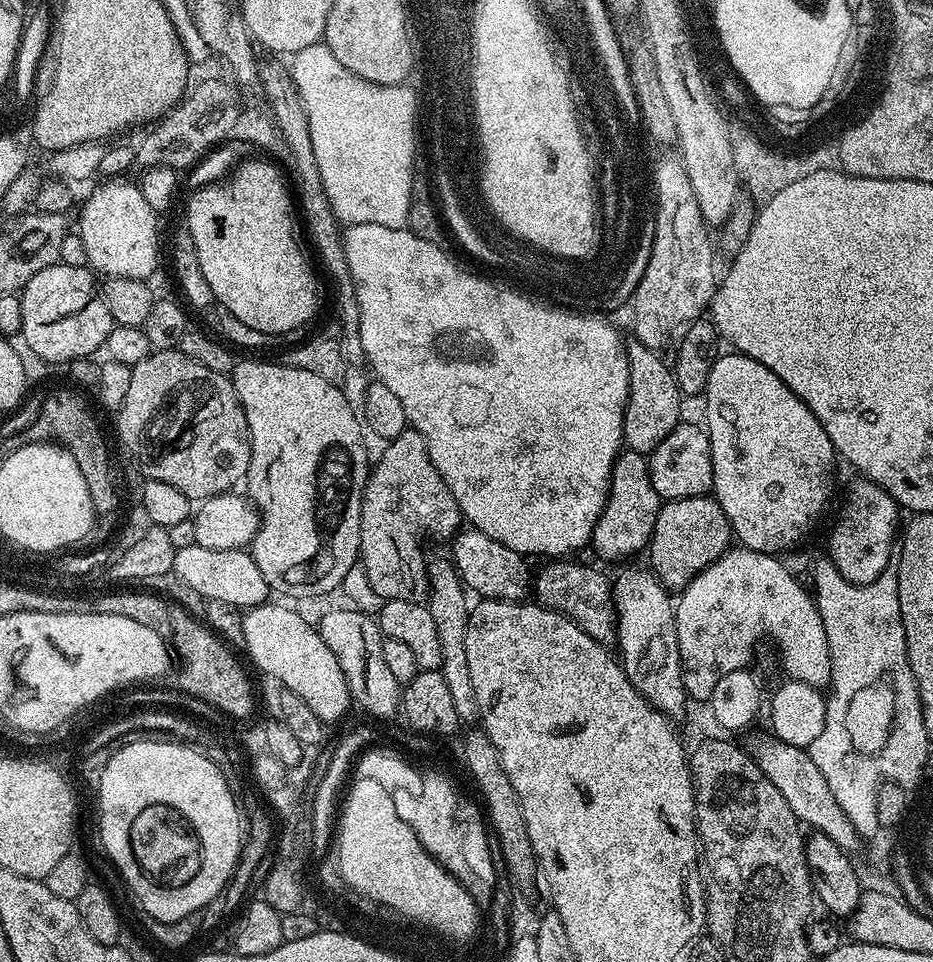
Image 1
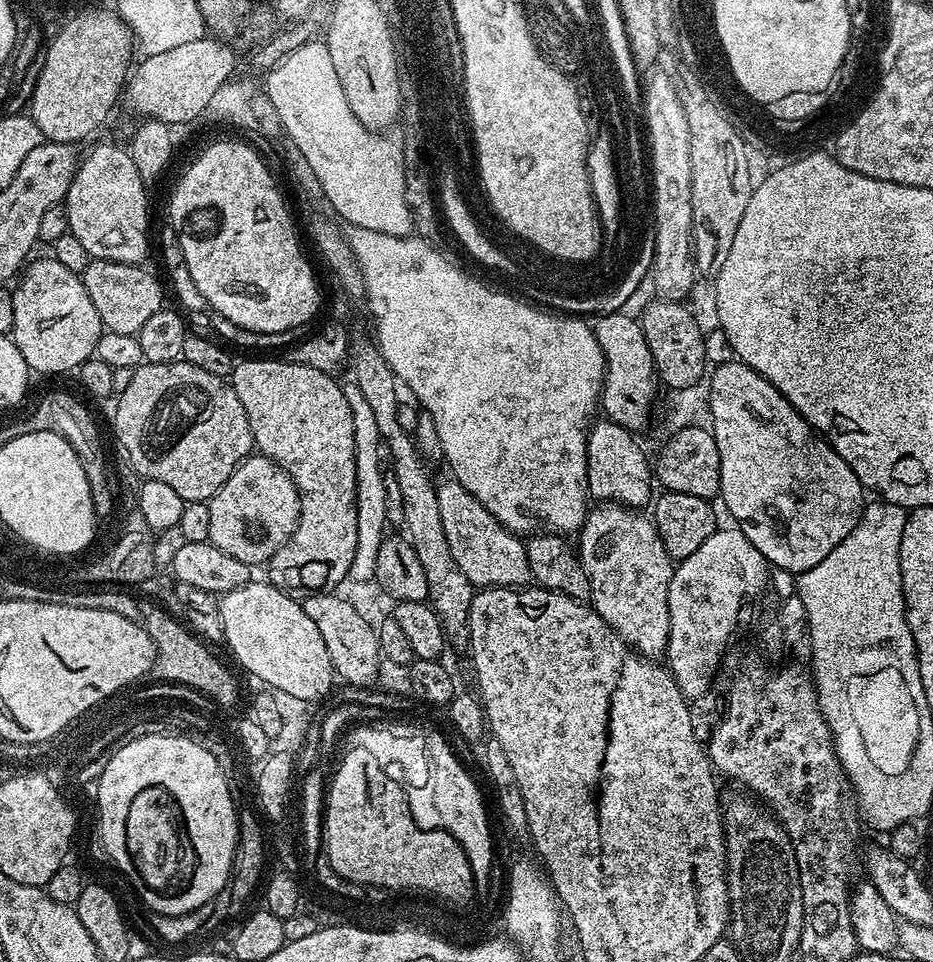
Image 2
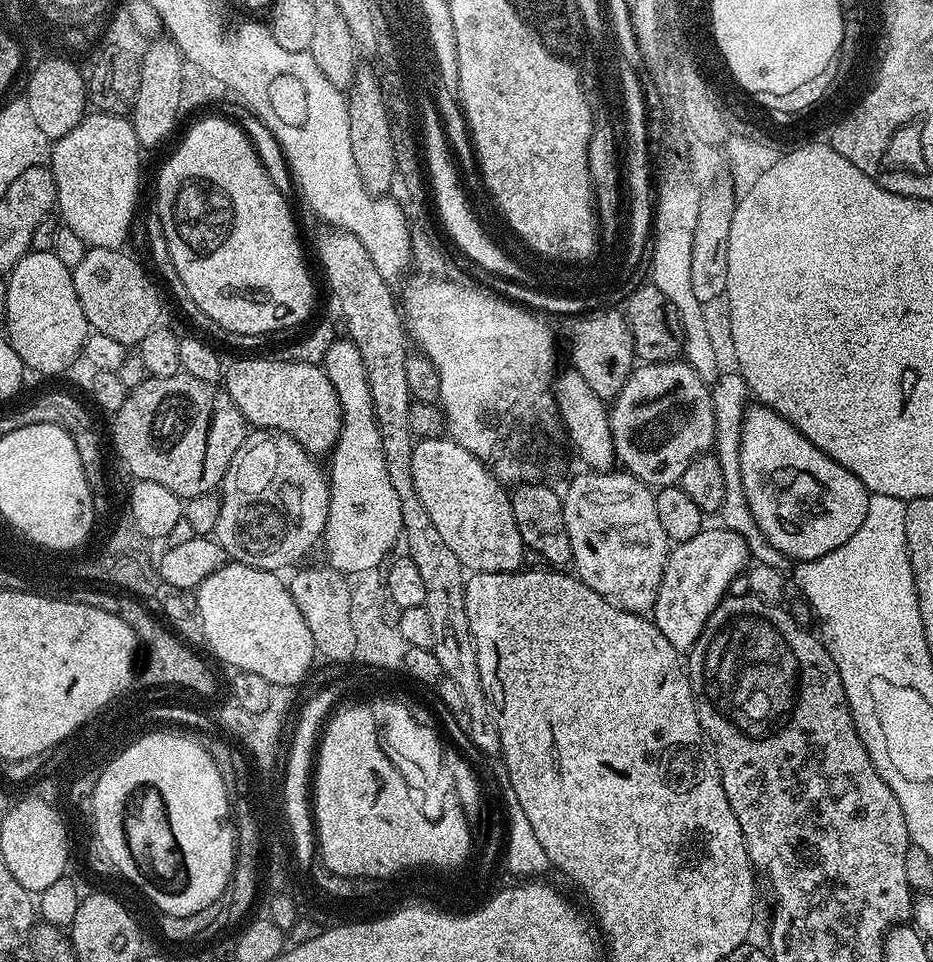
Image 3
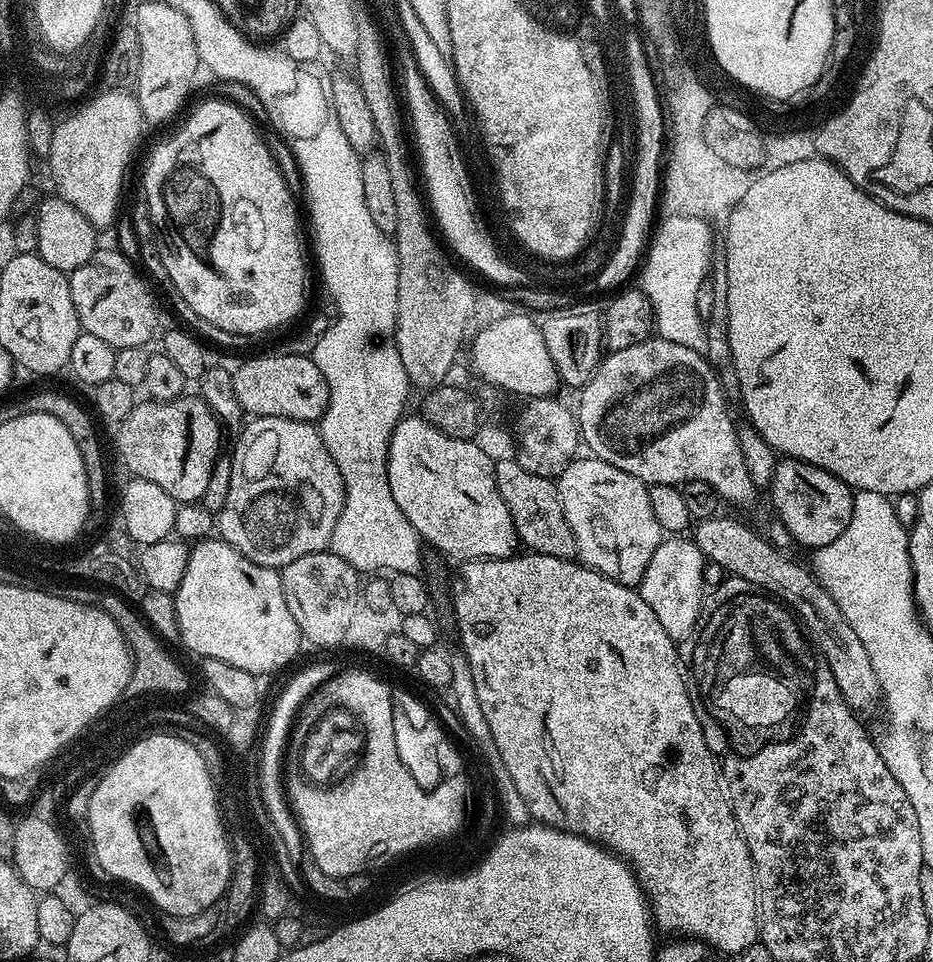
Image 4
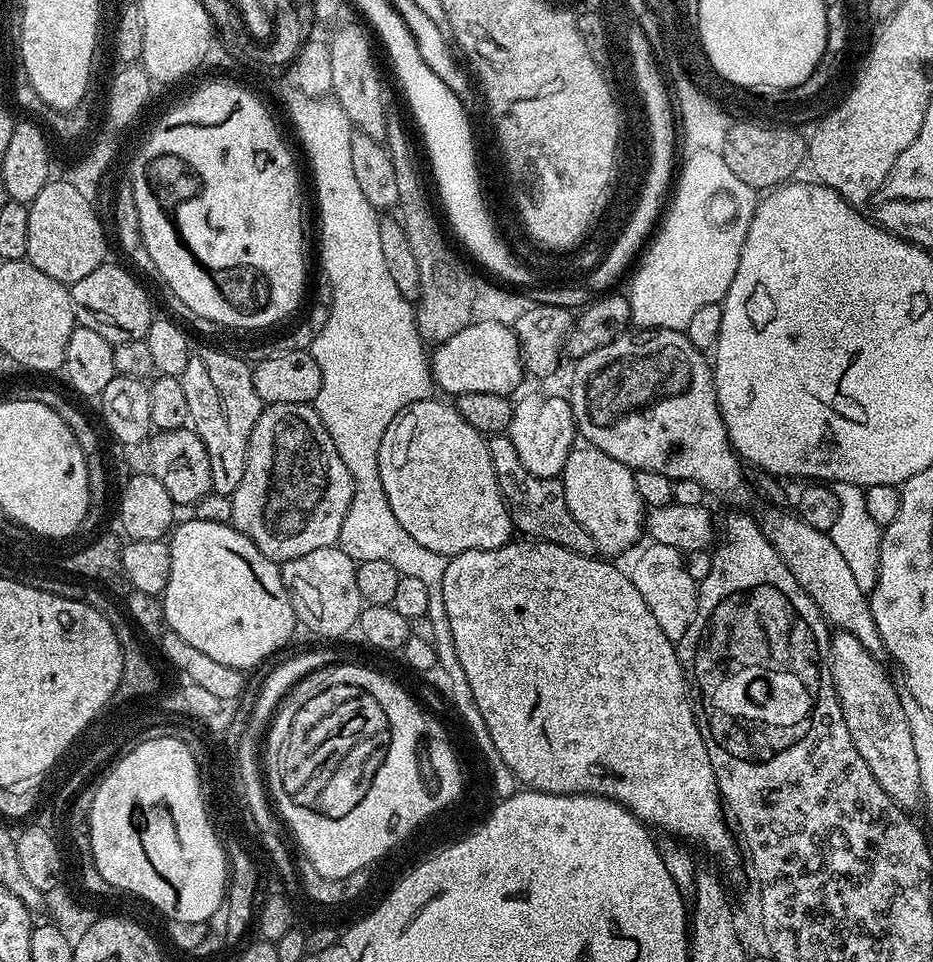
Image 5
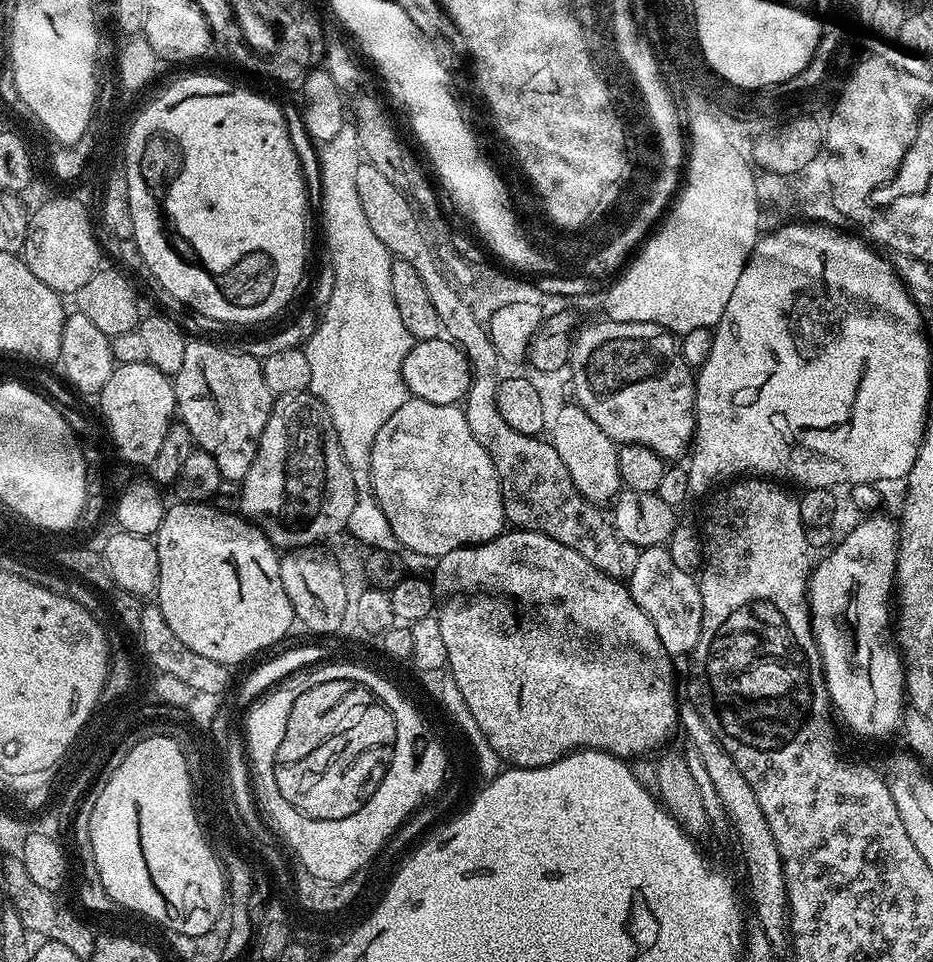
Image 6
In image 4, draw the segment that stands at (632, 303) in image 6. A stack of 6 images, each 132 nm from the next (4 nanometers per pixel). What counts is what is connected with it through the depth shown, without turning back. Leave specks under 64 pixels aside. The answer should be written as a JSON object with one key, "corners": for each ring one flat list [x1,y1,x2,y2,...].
{"corners":[[672,220,672,224,664,224,664,232,654,232,647,245,642,260,644,273,639,281,646,298,650,298,655,335,701,354,707,353,708,336,704,333,705,321,696,309,696,299,705,287,704,279,712,264,712,231,710,224,696,224,696,220]]}

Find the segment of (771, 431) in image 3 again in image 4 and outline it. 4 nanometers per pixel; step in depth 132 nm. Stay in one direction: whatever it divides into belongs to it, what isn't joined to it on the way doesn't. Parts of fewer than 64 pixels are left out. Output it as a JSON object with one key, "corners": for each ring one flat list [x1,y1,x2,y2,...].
{"corners":[[784,458,777,463,770,493,775,519,786,526,797,545,805,544,808,550,834,542,852,517,853,489,834,474,801,460]]}

